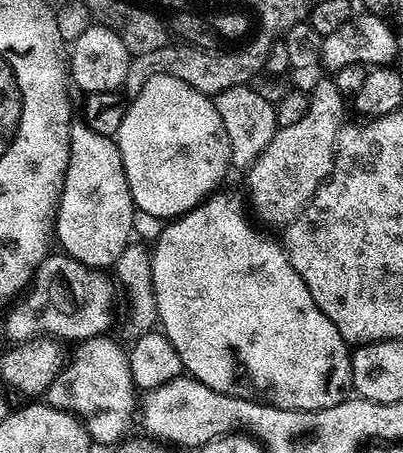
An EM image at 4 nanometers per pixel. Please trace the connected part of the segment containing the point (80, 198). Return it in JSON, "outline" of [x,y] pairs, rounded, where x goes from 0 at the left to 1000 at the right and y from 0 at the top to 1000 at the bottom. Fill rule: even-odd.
{"outline":[[[203,267],[181,269],[174,285],[174,347],[159,384],[159,415],[149,428],[149,450],[139,455],[139,490],[134,494],[134,528],[151,536],[156,561],[218,581],[226,554],[308,554],[323,541],[318,528],[328,519],[328,475],[333,450],[323,408],[313,400],[313,373],[303,373],[303,347],[288,327],[288,309],[275,298],[233,294]]]}

